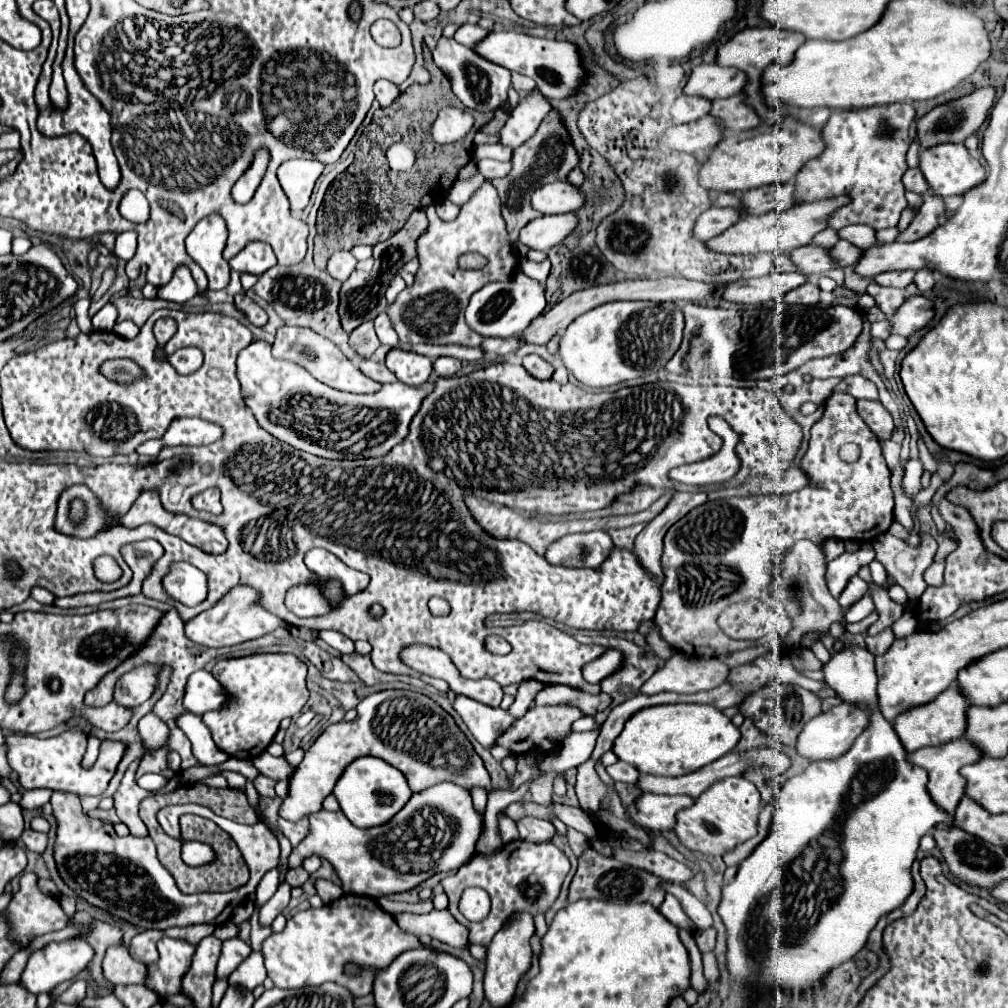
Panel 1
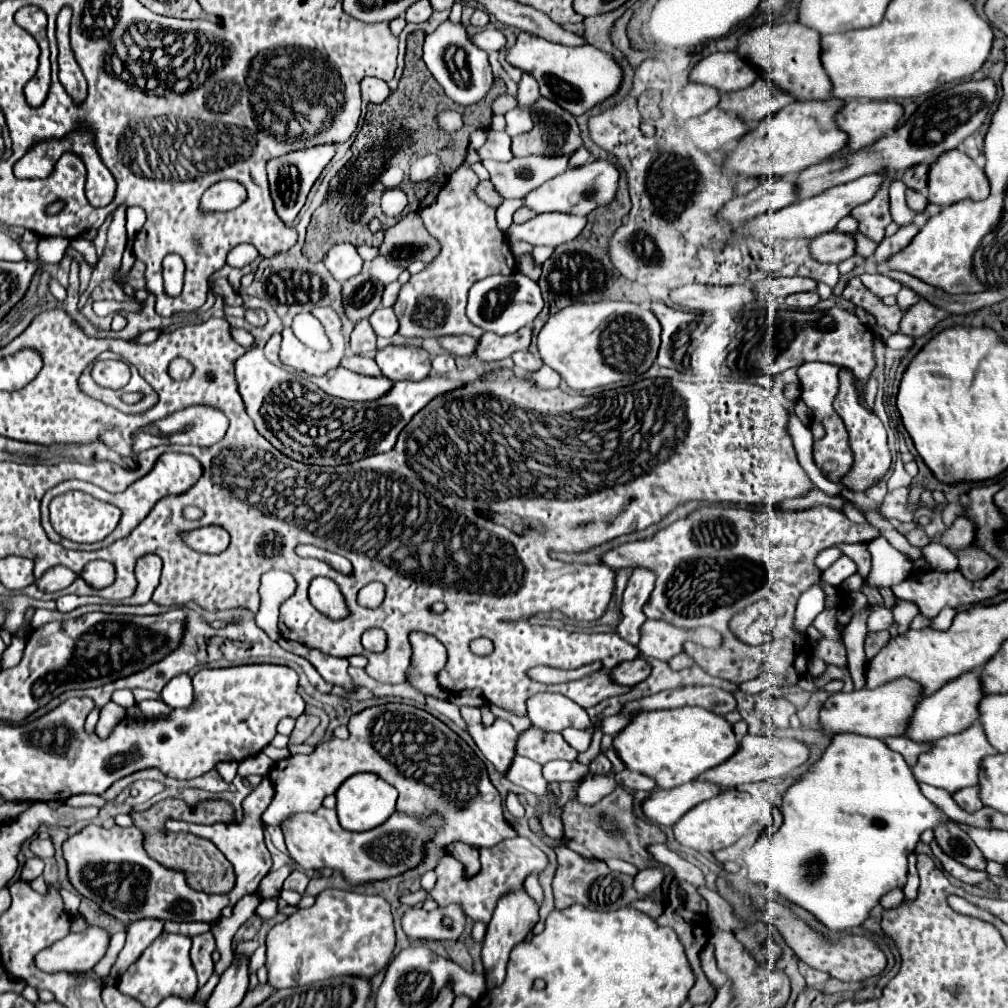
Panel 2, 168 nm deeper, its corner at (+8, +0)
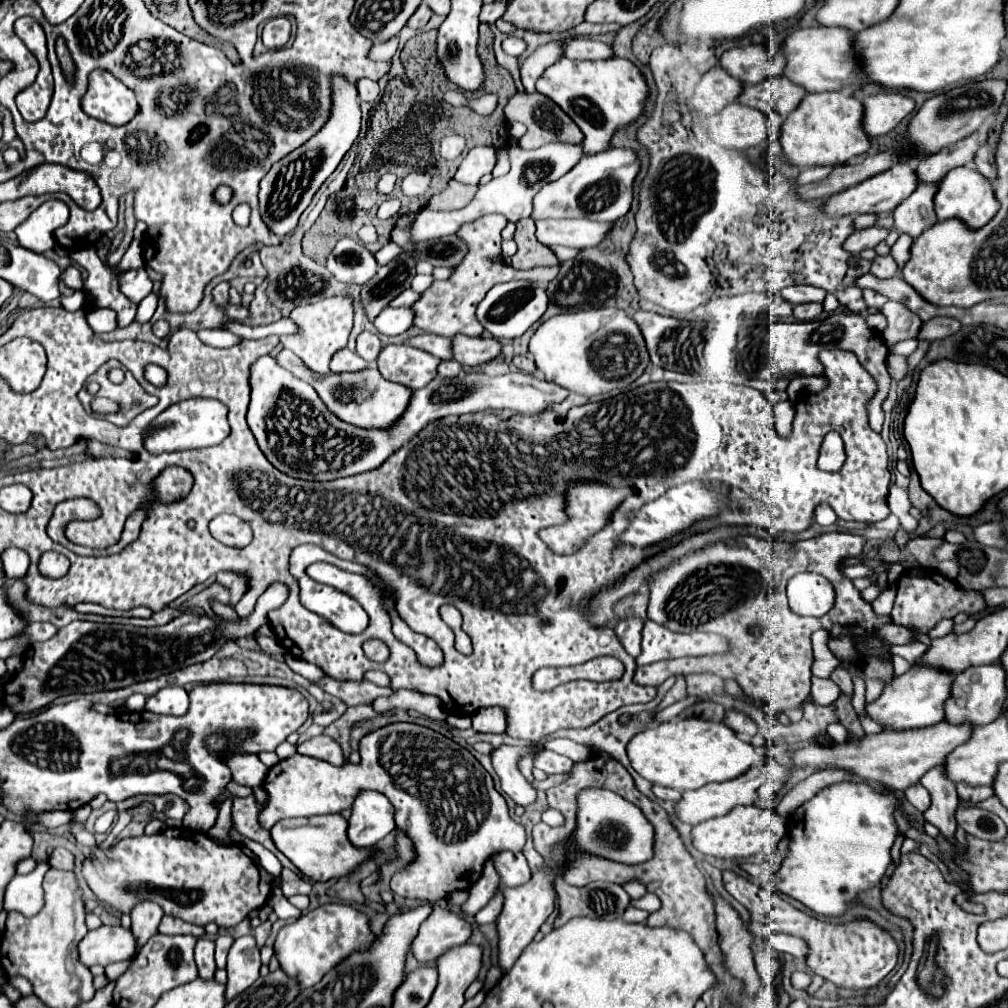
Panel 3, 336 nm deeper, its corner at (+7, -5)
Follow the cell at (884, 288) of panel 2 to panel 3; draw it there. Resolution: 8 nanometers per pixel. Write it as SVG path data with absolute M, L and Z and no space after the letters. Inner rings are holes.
M863 290L863 298L865 298L867 308L877 308L877 310L887 302L885 296L881 296L881 294L873 294L873 290Z

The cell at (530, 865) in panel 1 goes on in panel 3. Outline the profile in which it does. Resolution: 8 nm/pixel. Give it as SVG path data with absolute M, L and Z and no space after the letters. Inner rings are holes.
M489 860L485 864L485 870L481 874L481 878L471 886L471 892L469 892L469 900L461 906L463 908L463 914L477 914L483 906L487 906L487 902L493 898L493 894L497 892L499 888L499 874L495 872L493 868L493 862Z

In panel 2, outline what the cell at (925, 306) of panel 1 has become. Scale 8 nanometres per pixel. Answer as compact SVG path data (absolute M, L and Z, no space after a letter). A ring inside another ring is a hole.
M920 299L916 305L912 305L902 321L900 321L900 333L910 335L910 337L922 337L926 335L938 321L942 321L948 313L936 305L932 305L926 299Z

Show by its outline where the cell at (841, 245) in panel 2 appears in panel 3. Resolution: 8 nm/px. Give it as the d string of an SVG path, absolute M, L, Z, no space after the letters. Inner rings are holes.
M871 226L863 230L855 230L847 240L845 240L845 250L849 250L853 256L857 256L865 248L875 248L879 242L883 242L889 234L889 228L881 226Z

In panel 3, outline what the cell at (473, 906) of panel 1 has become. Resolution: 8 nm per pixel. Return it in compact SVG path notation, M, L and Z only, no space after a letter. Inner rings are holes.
M399 722L367 734L361 742L361 762L357 766L345 762L345 766L333 768L319 758L293 754L269 770L263 782L267 800L259 812L259 824L265 830L283 818L343 812L351 808L359 790L383 792L389 798L396 827L411 838L417 852L403 872L393 874L391 890L399 896L419 898L433 904L431 916L421 924L413 942L413 956L421 964L437 960L445 950L465 944L471 938L471 924L447 910L447 906L437 904L445 902L451 892L461 890L459 882L465 882L465 876L471 886L471 872L477 868L481 874L481 868L491 854L523 850L527 840L525 828L511 820L505 798L493 788L491 774L475 760L475 756L443 734L417 724Z

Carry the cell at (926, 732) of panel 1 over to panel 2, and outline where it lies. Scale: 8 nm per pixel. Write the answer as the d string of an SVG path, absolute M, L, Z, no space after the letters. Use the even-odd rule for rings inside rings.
M976 673L960 675L958 679L946 683L942 689L932 693L930 697L924 697L922 701L918 701L912 713L912 719L908 723L906 737L918 743L930 743L930 741L938 741L948 735L962 733L972 723L976 723L976 705L980 699L982 699L982 691L980 691L978 675Z

